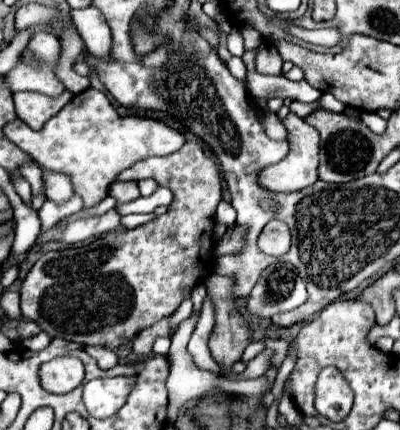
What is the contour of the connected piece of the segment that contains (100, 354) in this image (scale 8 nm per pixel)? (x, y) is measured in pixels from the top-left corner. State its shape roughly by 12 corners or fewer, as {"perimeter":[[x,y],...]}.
{"perimeter":[[101,346],[85,348],[99,368],[113,368],[119,358],[113,350]]}

